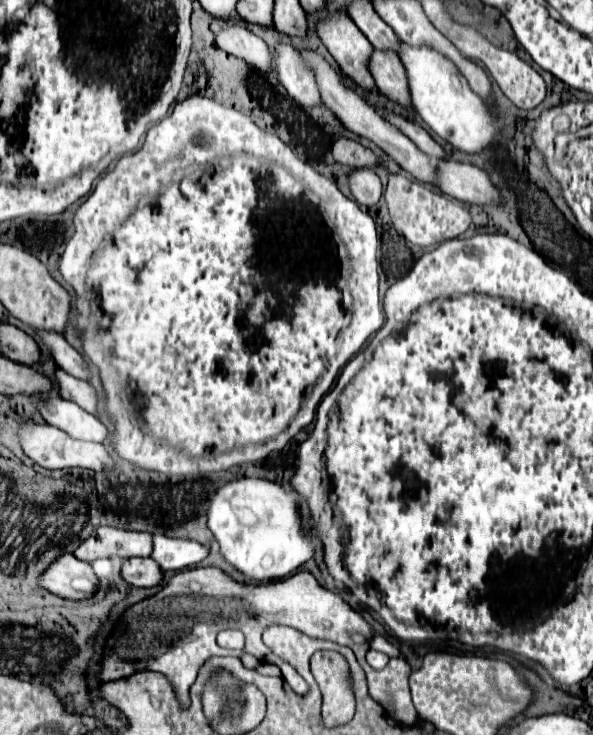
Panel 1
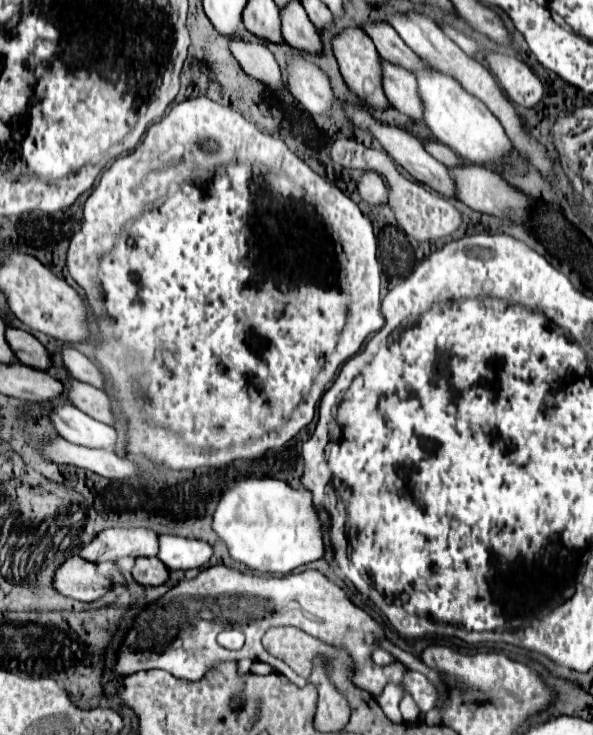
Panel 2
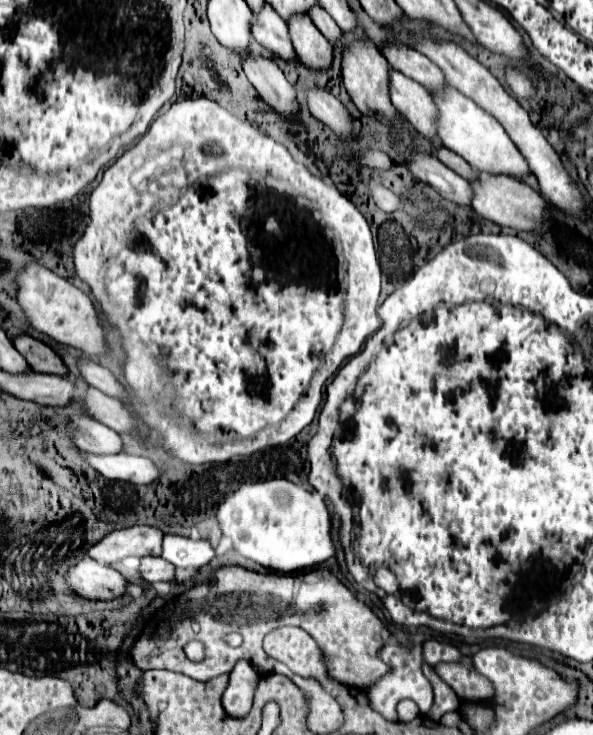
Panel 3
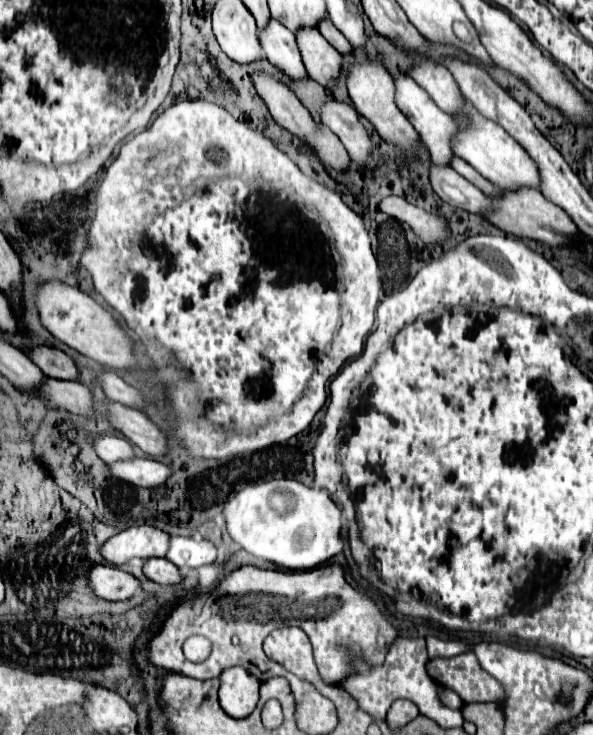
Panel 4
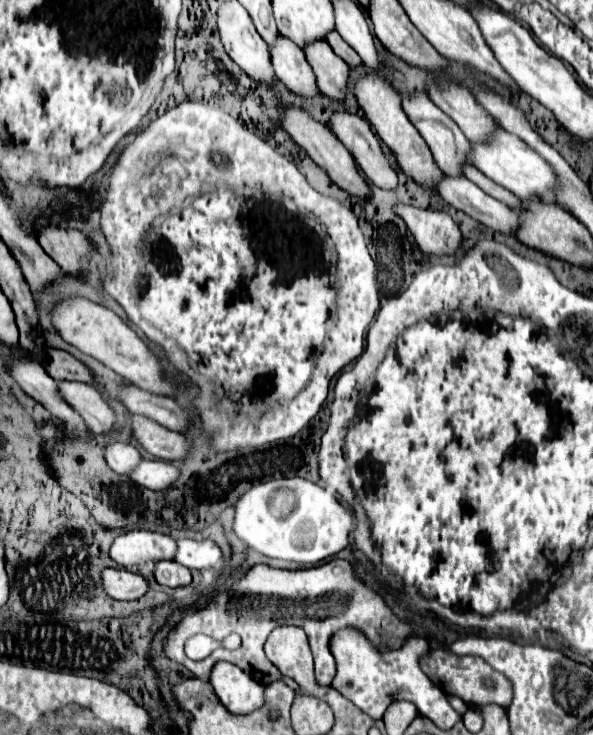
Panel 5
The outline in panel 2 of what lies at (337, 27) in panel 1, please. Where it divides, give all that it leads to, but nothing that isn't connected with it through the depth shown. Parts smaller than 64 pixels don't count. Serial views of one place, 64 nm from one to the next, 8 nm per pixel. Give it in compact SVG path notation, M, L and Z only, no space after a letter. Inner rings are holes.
M348 28L332 40L332 46L334 46L334 56L340 64L342 78L346 82L346 86L358 96L362 106L372 106L372 108L380 108L380 110L390 108L390 102L386 100L384 88L382 88L382 58L378 54L376 46L372 44L372 38L366 36L364 30Z

